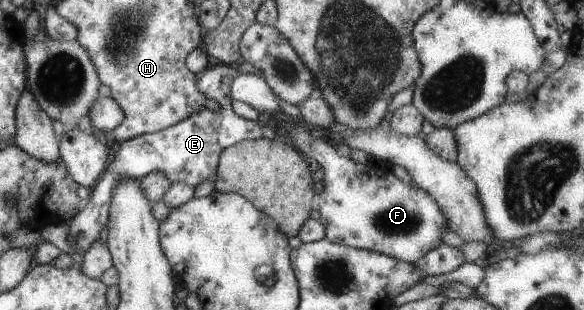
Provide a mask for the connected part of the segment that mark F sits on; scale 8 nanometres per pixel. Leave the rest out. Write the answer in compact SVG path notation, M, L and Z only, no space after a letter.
M294 125L291 127L291 137L293 137L293 146L300 151L307 159L317 161L319 167L323 169L323 188L319 200L319 219L325 229L324 237L337 245L343 245L350 248L375 251L397 261L415 263L419 257L423 257L430 249L441 243L441 233L448 229L447 221L443 213L439 211L439 206L422 189L403 183L397 177L393 176L390 167L387 164L379 165L377 160L375 164L366 161L366 163L357 165L350 159L338 155L333 145L323 141L321 137L313 138L311 131Z

